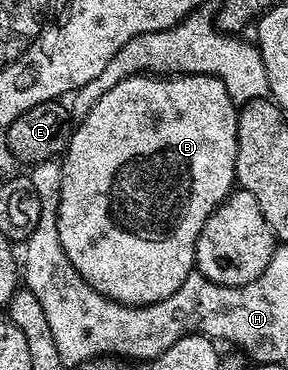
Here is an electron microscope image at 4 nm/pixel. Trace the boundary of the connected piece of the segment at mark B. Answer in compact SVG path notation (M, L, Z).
M194 72L184 76L134 76L115 84L115 88L108 90L97 101L95 108L91 108L91 112L76 123L61 162L63 184L57 213L57 231L63 252L67 252L67 260L71 260L79 276L83 276L83 280L87 280L95 292L128 306L150 306L159 300L167 300L167 296L171 296L171 292L178 290L183 280L194 273L199 232L203 224L207 224L209 215L229 197L235 186L238 111L233 95L227 92L221 79L209 74Z

